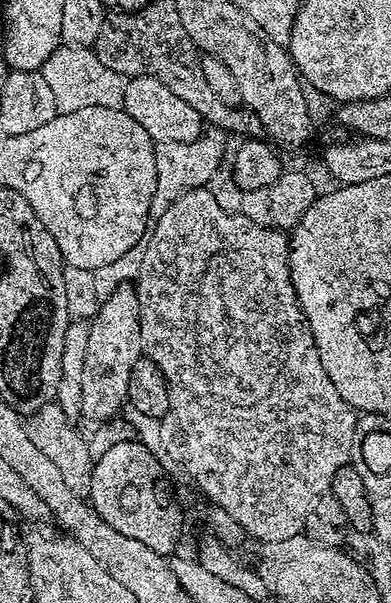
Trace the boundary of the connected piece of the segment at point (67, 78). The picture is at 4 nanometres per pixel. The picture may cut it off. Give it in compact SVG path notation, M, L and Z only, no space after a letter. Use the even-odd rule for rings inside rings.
M64 35L62 41L53 44L48 52L45 52L44 68L41 69L42 77L46 77L46 85L50 85L50 93L54 96L54 105L57 112L69 111L78 105L87 103L123 103L126 104L128 94L134 79L124 71L110 69L110 65L102 65L99 55L92 54L91 46L81 38Z

